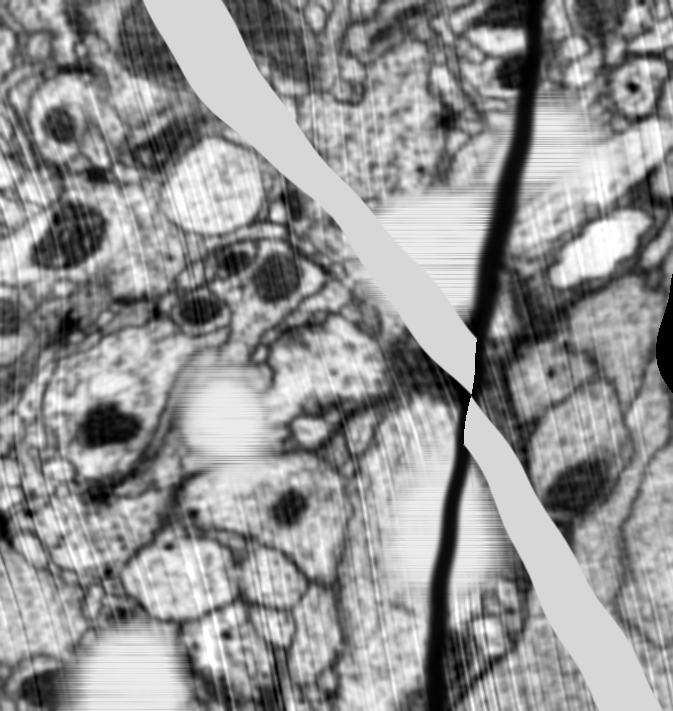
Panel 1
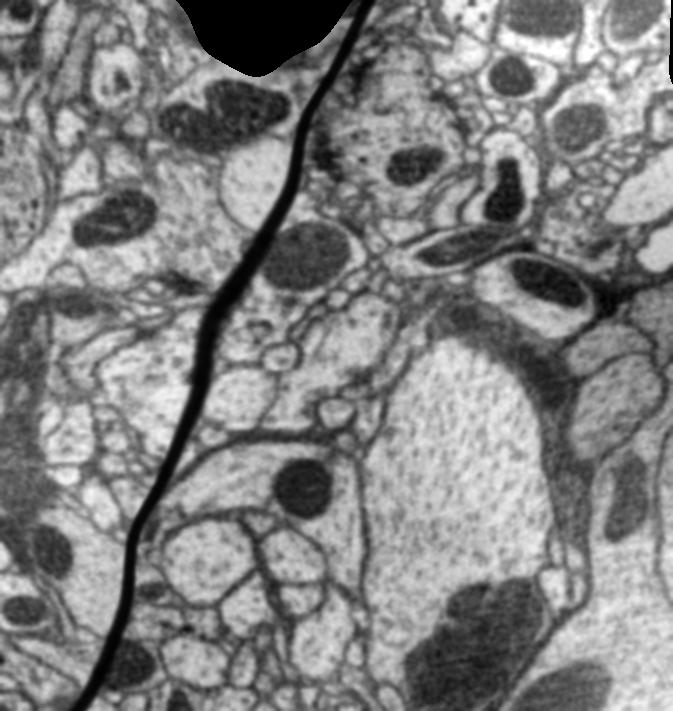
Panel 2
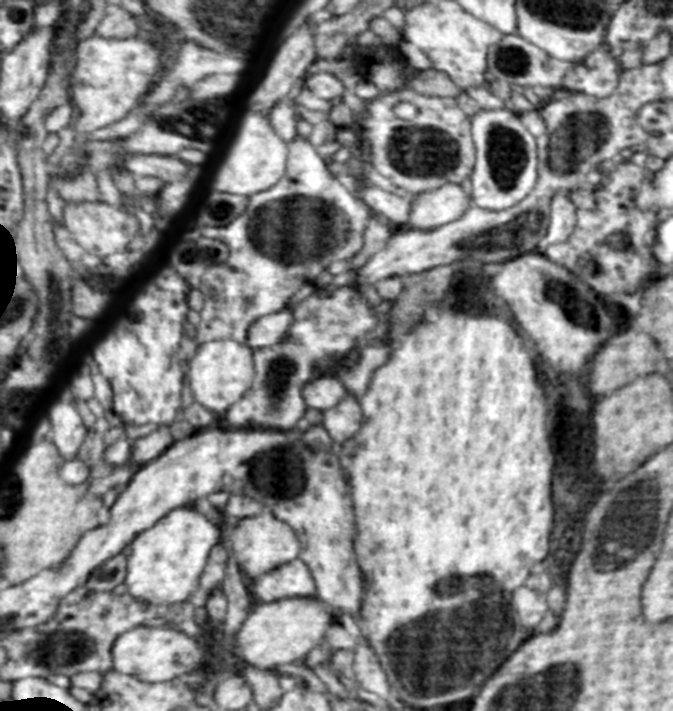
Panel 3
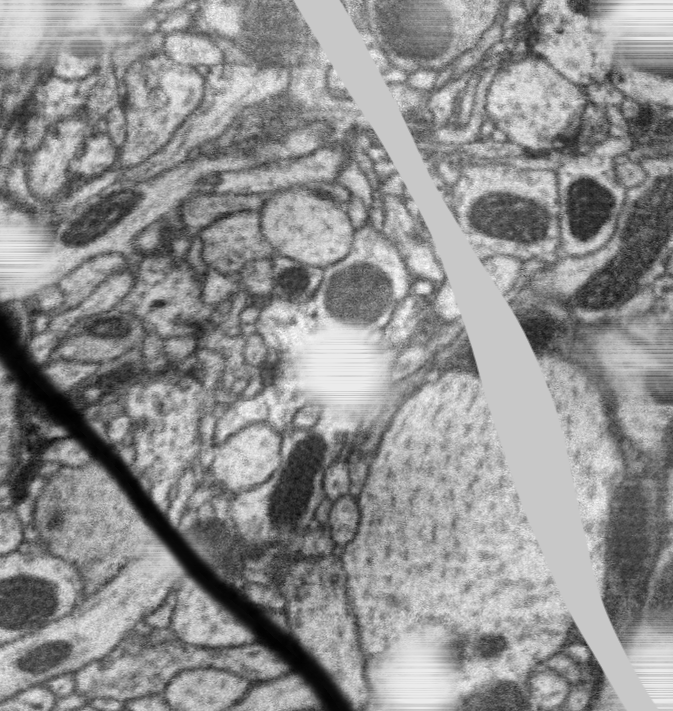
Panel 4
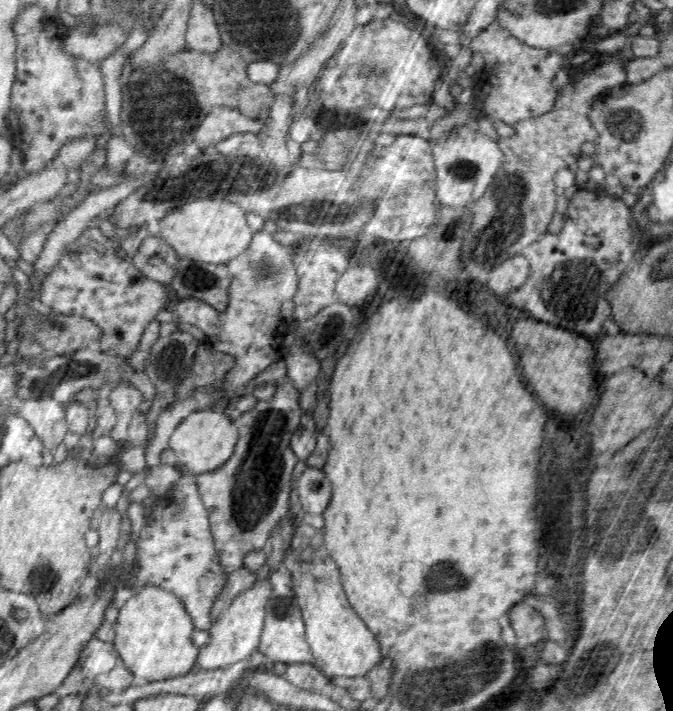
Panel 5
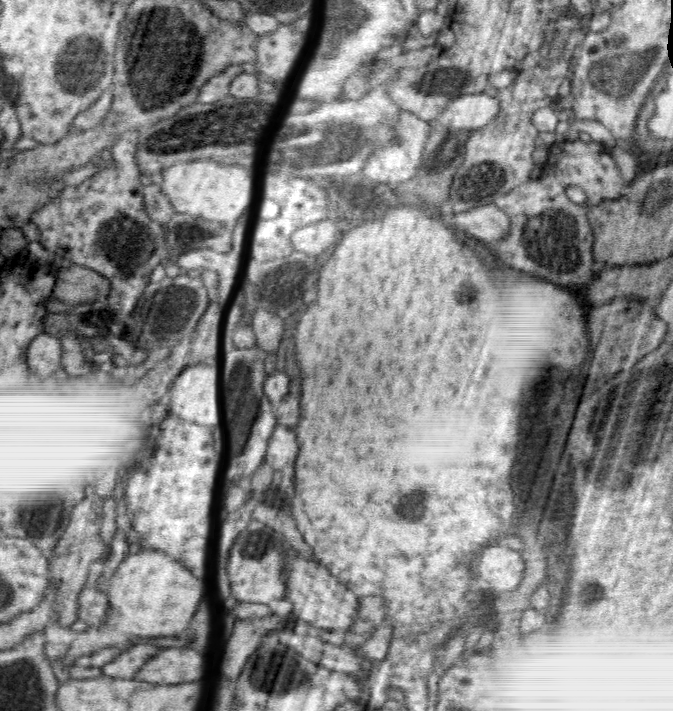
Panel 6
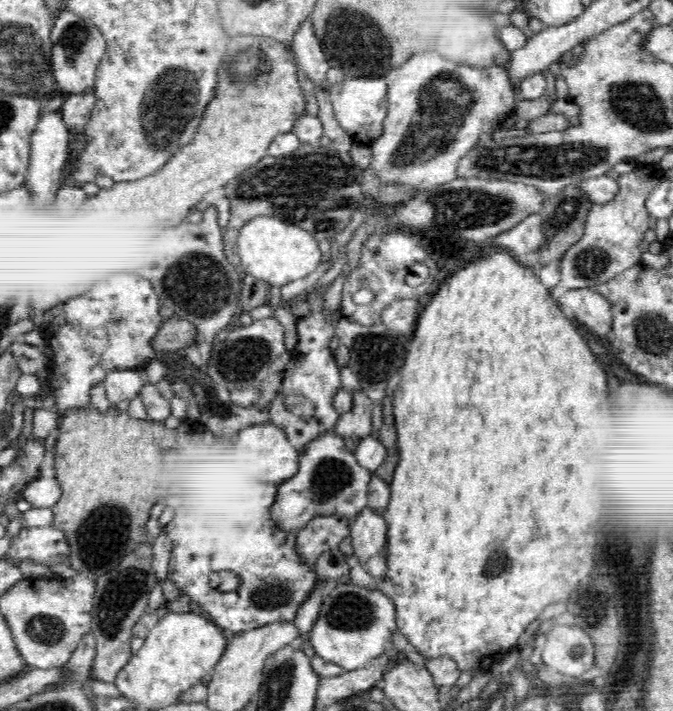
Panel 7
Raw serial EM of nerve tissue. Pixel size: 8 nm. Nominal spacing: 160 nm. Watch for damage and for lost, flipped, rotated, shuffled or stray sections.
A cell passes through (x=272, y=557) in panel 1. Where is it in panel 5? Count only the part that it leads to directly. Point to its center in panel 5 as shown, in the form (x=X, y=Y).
(x=237, y=634)

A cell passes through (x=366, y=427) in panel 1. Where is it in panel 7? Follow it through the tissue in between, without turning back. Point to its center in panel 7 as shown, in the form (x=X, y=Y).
(x=369, y=532)

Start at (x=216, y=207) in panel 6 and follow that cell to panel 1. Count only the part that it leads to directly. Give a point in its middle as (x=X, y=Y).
(x=218, y=188)

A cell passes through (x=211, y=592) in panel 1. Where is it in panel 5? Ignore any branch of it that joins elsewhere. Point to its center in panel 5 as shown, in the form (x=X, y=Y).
(x=154, y=635)

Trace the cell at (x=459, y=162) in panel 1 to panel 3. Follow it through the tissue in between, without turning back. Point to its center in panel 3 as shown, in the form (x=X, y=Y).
(x=433, y=209)

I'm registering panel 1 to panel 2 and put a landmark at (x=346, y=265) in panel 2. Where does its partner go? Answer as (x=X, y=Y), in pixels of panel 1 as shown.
(x=313, y=285)

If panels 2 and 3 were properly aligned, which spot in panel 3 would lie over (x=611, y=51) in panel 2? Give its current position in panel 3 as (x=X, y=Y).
(x=625, y=60)

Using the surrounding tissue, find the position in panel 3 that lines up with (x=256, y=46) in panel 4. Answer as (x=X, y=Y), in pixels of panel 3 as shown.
(x=237, y=18)

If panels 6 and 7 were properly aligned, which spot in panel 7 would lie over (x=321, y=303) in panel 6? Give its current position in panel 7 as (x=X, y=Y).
(x=416, y=375)

